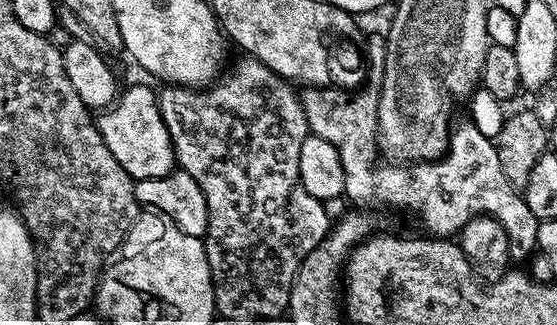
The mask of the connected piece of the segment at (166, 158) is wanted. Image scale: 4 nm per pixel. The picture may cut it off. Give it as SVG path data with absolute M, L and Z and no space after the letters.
M131 87L120 94L110 107L98 116L97 126L109 153L117 157L117 165L125 169L132 180L161 178L176 170L175 145L161 117L156 92L147 87Z

